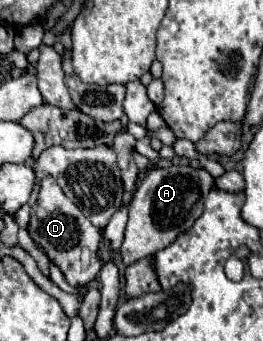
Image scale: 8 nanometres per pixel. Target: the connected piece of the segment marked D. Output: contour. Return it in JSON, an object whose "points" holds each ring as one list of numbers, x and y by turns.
{"points":[[53,176,41,180,41,192,31,212,27,230,35,246,43,250,47,258,63,272,67,284,75,288,85,288,89,282,97,278,101,268,101,260,97,254,101,244,101,230,83,218,81,210,63,194,61,186]]}

